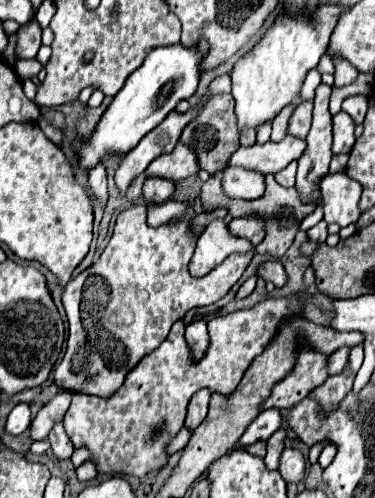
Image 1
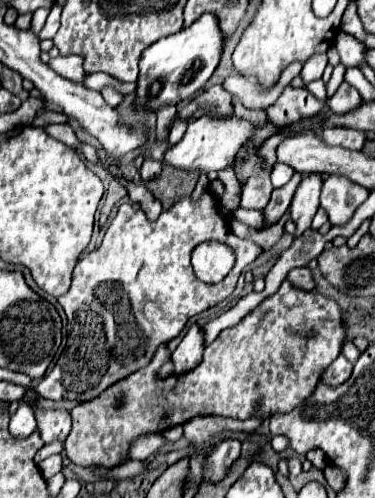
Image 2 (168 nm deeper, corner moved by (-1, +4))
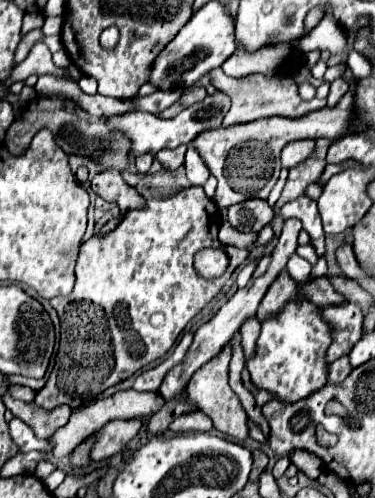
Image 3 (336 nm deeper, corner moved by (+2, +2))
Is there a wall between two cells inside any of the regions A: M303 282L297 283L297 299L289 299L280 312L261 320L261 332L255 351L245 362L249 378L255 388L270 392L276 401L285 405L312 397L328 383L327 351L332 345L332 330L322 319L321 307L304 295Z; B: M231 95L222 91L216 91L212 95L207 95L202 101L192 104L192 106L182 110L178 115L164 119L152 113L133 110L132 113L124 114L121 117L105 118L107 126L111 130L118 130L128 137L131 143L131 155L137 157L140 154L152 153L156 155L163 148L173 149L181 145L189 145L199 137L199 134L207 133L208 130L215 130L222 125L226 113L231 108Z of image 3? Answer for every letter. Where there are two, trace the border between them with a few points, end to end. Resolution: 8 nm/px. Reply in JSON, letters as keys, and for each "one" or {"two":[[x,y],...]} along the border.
{"A":"one","B":"one"}

